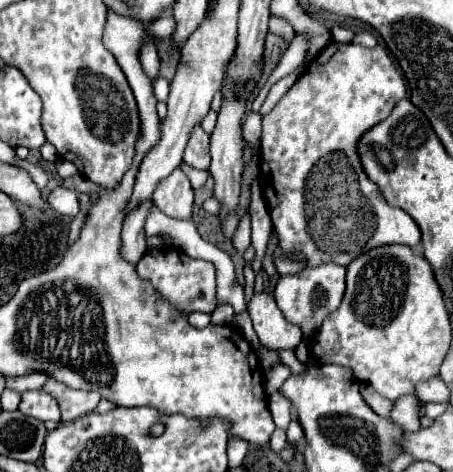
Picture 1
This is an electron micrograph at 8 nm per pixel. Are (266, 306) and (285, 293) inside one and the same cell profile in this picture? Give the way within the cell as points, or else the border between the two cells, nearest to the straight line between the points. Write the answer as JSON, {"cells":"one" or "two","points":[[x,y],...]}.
{"cells":"two","points":[[273,294],[277,306],[284,314],[284,317],[290,323],[300,327],[304,339]]}

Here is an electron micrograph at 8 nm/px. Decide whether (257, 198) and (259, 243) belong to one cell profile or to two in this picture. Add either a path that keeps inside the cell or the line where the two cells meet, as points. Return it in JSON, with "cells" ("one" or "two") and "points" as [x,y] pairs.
{"cells":"one","points":[[254,220]]}

